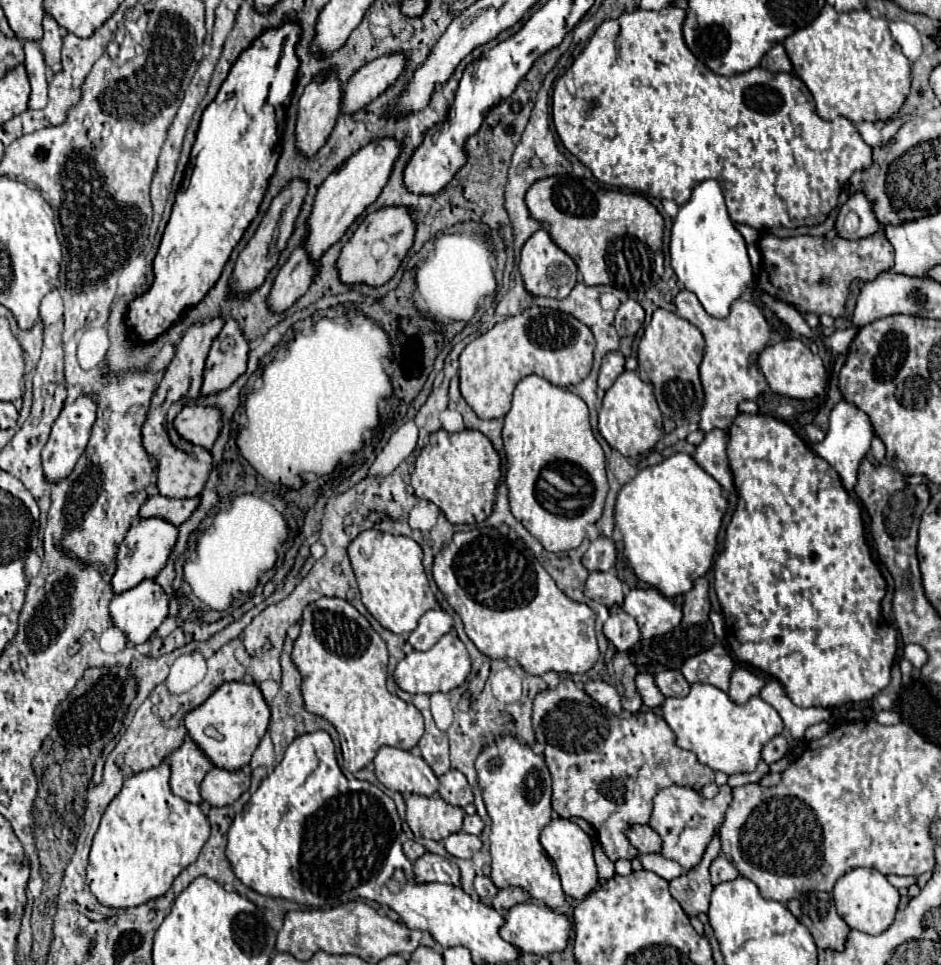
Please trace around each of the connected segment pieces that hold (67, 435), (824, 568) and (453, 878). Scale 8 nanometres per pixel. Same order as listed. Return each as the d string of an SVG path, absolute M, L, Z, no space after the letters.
M78 396L74 404L62 408L58 420L52 426L50 438L42 450L42 470L50 484L58 484L72 474L76 460L86 450L86 444L90 438L90 428L94 424L94 420L96 420L96 406L94 406L92 398L88 398L88 396Z
M740 412L728 430L726 452L728 452L730 468L734 474L734 484L738 490L738 506L726 528L724 550L718 554L716 564L714 564L714 576L716 576L714 590L718 594L722 614L726 620L726 638L728 638L732 654L740 662L776 678L784 686L788 698L796 706L832 708L832 706L842 706L846 702L862 702L862 700L874 698L890 682L890 670L892 670L894 654L896 654L896 636L898 634L896 634L896 628L882 618L880 602L886 594L886 580L872 558L864 512L862 512L858 500L852 498L844 490L838 472L826 460L822 460L818 454L814 454L812 448L808 444L804 444L786 422L776 420L772 416Z
M426 852L414 862L414 872L416 872L418 882L442 882L442 884L452 884L452 886L460 884L458 866L452 860L430 854L430 852Z

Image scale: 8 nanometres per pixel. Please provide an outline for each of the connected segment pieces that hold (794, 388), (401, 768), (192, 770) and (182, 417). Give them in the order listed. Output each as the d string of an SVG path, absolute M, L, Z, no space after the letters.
M782 340L776 344L768 344L760 354L758 354L758 368L762 370L768 386L772 392L788 396L788 398L798 398L798 400L810 400L825 393L825 383L827 371L820 356L812 354L806 344L800 340Z
M382 746L374 758L376 778L394 792L410 792L420 796L432 796L440 782L422 756L414 756L406 750Z
M186 740L178 750L170 754L170 768L172 792L186 802L202 804L204 798L200 794L200 782L212 768L212 762L206 758L206 754L198 748L194 740Z
M196 404L184 406L174 418L176 432L190 444L198 444L206 450L210 450L214 440L218 438L220 426L222 426L222 416L218 414L218 410Z

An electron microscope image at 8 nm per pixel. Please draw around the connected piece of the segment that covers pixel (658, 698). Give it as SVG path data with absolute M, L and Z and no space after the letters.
M642 672L642 674L636 676L636 690L640 692L642 702L644 702L646 706L650 706L650 708L660 706L662 700L664 700L662 692L658 690L658 686L656 686L656 682L654 682L654 676L648 674L648 672Z

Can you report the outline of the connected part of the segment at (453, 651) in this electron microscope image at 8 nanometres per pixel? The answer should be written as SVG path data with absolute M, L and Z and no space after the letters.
M448 632L430 650L426 652L412 650L410 654L406 654L406 658L396 666L394 680L398 688L402 688L408 694L434 694L434 692L448 694L450 690L462 686L468 674L470 674L470 656L466 652L466 646L460 642L456 632Z

